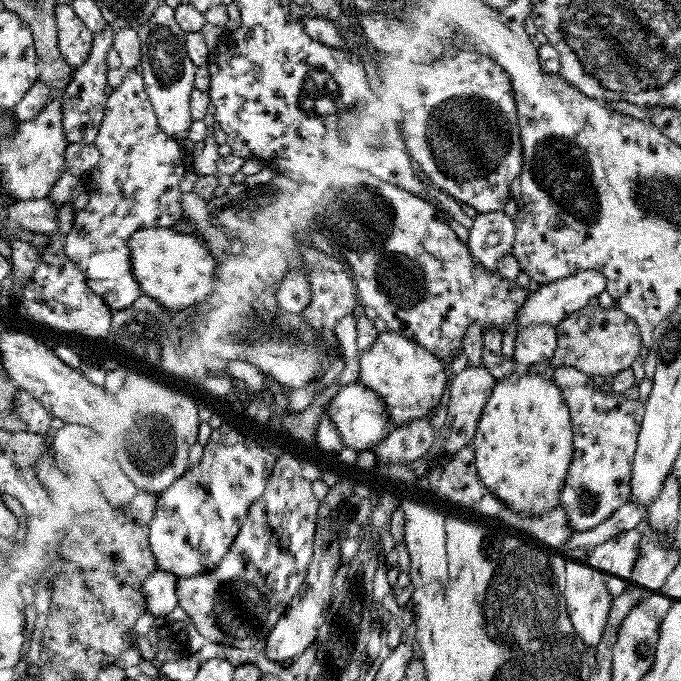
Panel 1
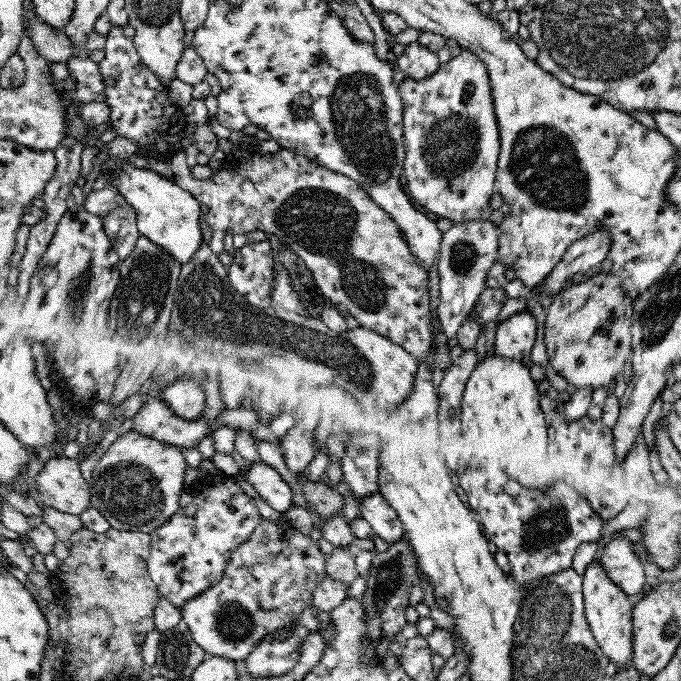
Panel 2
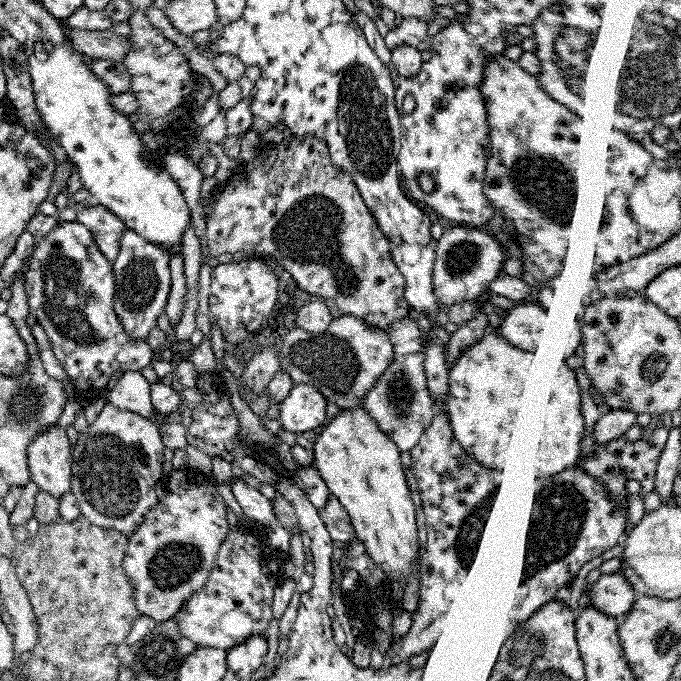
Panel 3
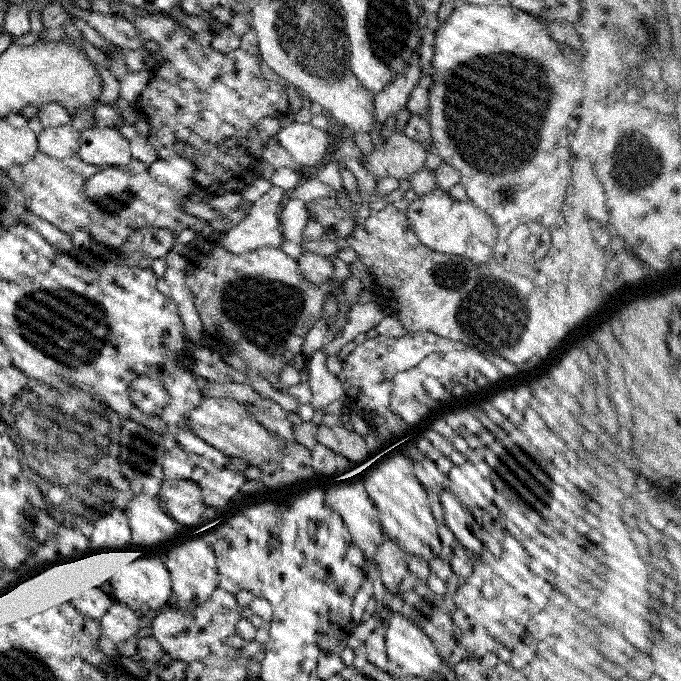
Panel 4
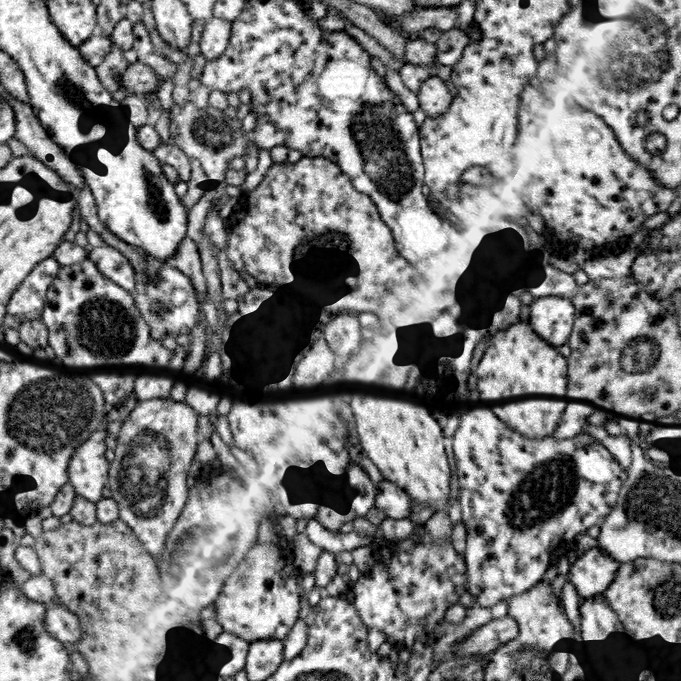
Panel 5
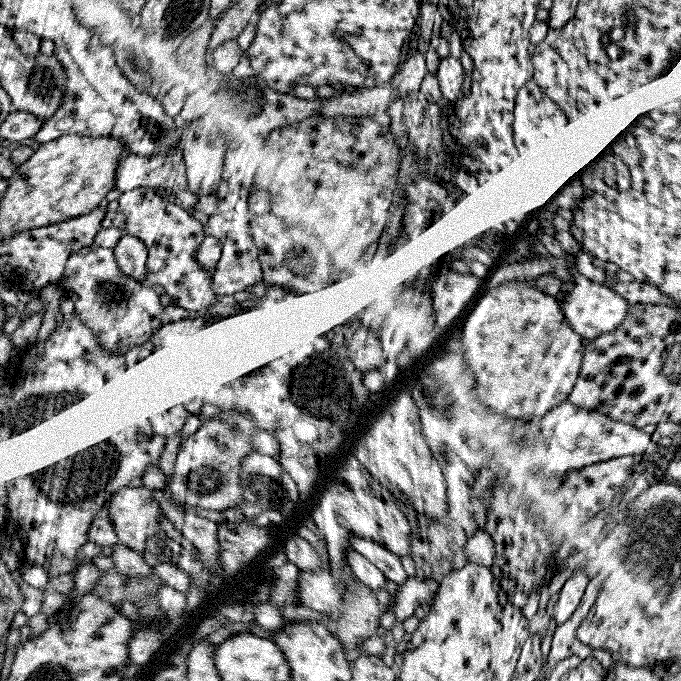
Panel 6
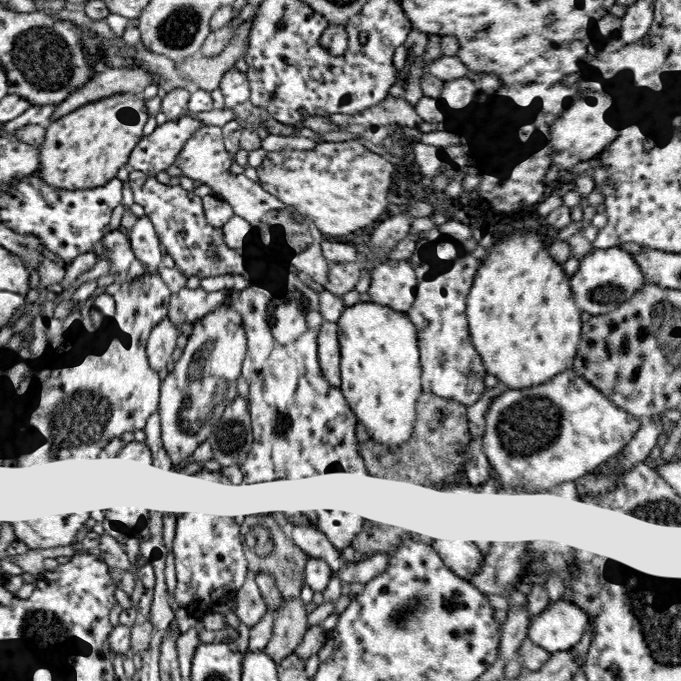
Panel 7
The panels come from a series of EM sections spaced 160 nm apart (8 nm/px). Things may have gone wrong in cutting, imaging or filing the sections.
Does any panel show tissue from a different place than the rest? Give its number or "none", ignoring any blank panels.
4

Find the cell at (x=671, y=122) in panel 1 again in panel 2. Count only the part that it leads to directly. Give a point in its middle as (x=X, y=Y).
(x=673, y=127)

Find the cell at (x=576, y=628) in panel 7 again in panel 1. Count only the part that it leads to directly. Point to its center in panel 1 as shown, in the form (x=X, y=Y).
(x=611, y=564)

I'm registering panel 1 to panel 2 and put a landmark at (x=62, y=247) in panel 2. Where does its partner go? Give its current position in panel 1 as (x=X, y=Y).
(x=46, y=301)

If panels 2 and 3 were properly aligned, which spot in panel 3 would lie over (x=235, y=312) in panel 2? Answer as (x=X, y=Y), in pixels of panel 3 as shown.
(x=221, y=325)

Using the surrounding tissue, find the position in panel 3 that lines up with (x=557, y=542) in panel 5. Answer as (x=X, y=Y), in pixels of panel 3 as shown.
(x=564, y=577)

